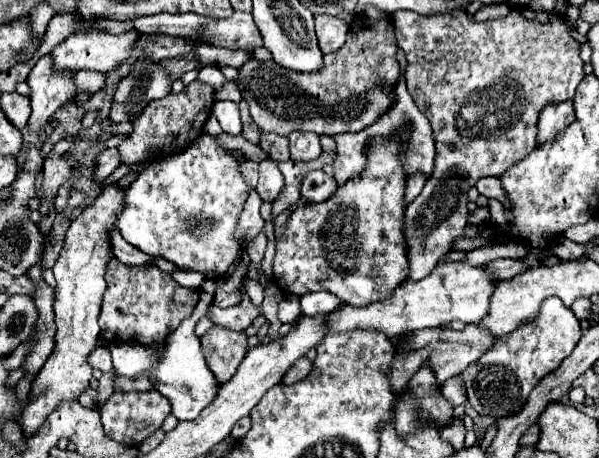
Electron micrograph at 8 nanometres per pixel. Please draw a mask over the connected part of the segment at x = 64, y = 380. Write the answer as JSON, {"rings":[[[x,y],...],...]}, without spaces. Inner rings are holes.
{"rings":[[[116,183],[106,185],[100,191],[94,205],[86,207],[82,215],[78,215],[70,223],[66,231],[64,247],[54,265],[54,277],[56,277],[56,301],[54,301],[56,337],[54,339],[56,339],[56,345],[48,361],[36,375],[32,383],[28,405],[24,407],[24,411],[18,417],[18,423],[26,437],[32,437],[58,405],[62,405],[64,401],[76,401],[80,393],[90,387],[92,367],[88,363],[88,355],[98,347],[98,333],[100,333],[98,315],[100,315],[102,295],[106,289],[104,271],[106,271],[108,259],[112,259],[106,233],[116,223],[116,215],[120,213],[122,203],[124,203],[124,191]]]}

